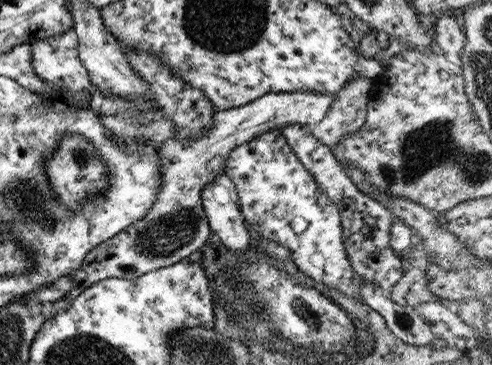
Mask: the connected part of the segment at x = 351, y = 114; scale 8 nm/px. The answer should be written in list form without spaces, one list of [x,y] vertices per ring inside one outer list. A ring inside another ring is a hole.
[[[354,75],[346,86],[338,90],[328,114],[311,129],[316,140],[331,146],[358,130],[367,117],[367,102],[372,86],[372,79]]]

